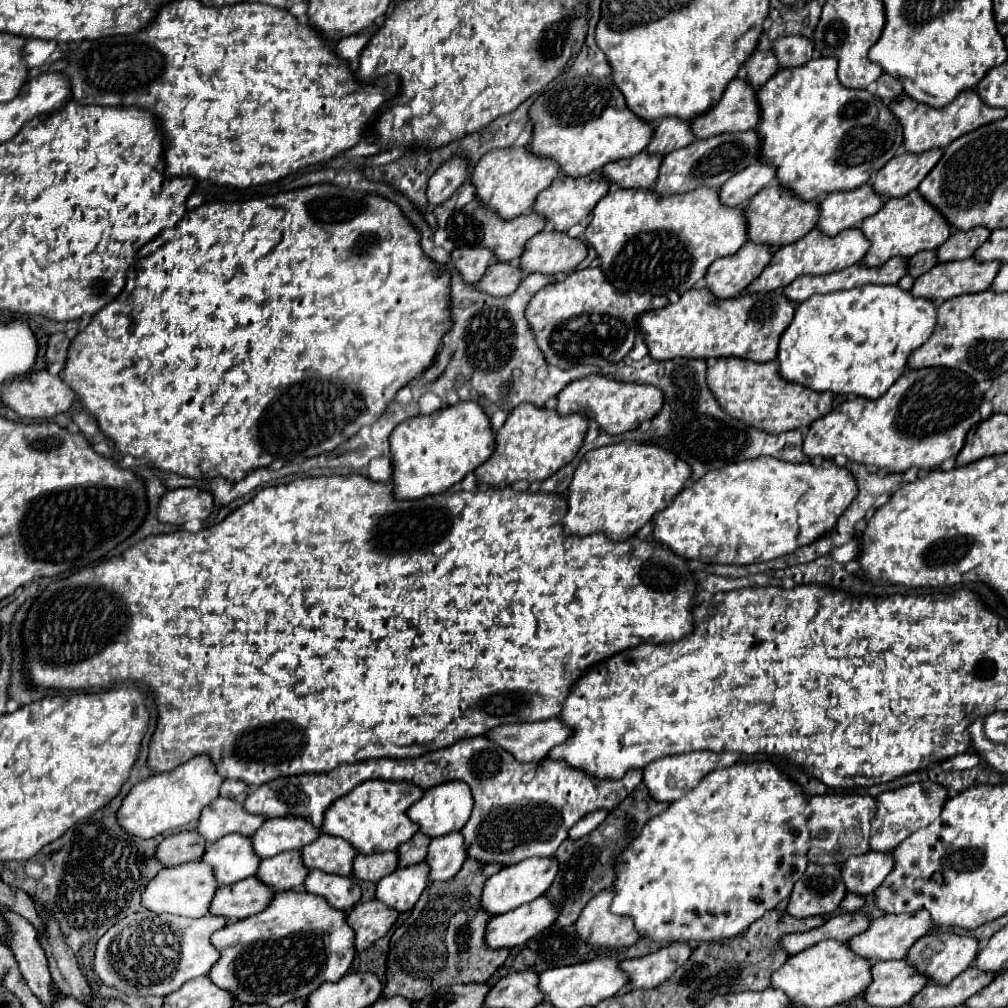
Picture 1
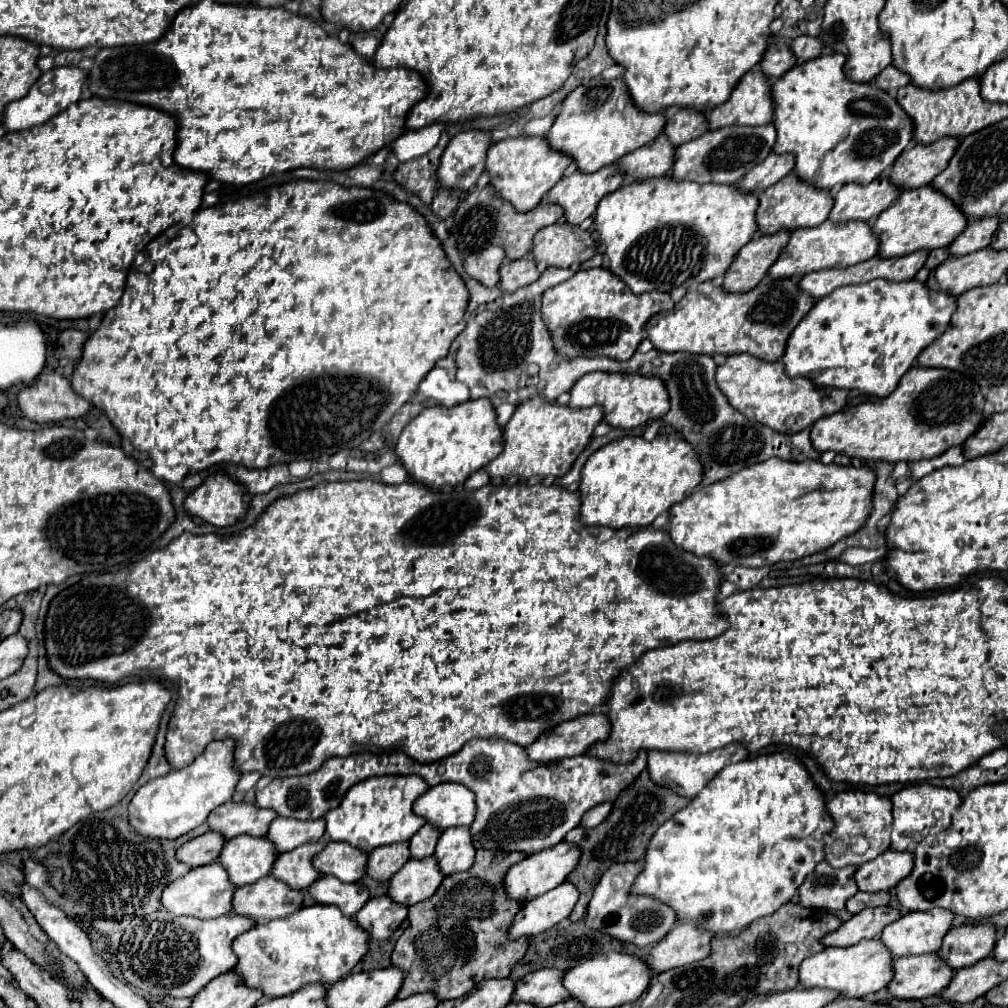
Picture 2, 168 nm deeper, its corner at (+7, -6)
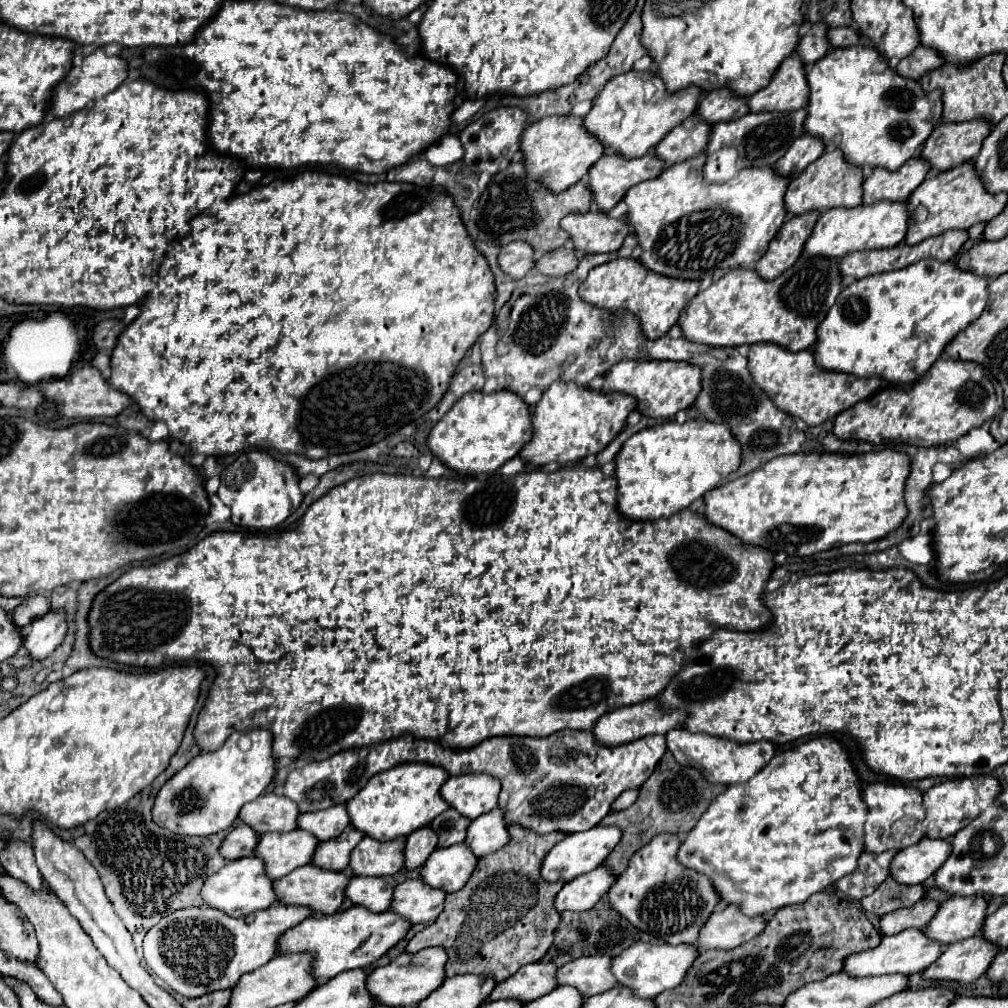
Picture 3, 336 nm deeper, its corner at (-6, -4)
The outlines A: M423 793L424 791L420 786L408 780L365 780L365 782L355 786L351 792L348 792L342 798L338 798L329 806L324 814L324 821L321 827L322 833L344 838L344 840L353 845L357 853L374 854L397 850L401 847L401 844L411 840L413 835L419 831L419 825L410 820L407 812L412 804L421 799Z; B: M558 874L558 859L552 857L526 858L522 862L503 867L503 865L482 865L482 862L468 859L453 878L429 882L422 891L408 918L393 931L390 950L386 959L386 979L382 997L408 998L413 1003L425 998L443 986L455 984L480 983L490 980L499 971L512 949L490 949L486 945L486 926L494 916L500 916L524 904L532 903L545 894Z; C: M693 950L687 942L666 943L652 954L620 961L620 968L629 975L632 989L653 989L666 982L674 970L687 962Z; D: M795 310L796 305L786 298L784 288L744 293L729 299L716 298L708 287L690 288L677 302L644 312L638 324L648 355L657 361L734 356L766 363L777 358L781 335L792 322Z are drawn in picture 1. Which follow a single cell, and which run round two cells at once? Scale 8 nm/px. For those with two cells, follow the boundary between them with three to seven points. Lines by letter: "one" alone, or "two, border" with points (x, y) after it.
A: one
B: two, border (504, 868), (491, 875), (484, 882), (481, 891), (479, 905), (493, 916)
C: one
D: one

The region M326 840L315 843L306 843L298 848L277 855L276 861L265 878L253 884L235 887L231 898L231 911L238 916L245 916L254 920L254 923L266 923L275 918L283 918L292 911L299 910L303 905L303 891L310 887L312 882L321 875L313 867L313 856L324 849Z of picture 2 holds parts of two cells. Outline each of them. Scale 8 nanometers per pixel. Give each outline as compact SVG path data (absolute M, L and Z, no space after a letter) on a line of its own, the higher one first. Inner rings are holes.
M326 840L306 843L277 855L269 875L284 882L293 890L307 890L321 875L313 867L313 856L324 849Z
M270 875L253 884L235 887L231 898L231 911L257 924L283 918L302 905L303 891L293 890Z

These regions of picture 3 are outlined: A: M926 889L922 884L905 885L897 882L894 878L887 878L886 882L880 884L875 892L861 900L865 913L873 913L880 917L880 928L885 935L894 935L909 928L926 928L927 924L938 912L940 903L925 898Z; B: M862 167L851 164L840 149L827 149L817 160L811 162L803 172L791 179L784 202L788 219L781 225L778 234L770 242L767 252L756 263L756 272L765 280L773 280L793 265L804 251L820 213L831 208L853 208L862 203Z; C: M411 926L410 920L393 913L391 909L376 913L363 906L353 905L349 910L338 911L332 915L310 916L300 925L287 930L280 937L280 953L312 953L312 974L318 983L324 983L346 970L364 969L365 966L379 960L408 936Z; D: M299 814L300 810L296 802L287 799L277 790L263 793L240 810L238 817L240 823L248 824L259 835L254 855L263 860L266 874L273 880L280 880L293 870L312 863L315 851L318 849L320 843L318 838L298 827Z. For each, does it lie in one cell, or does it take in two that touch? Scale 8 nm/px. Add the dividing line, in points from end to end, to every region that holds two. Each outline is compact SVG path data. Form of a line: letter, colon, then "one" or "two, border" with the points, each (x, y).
A: two, border (923, 897), (909, 907), (899, 908), (880, 917)
B: two, border (820, 212), (810, 209), (804, 213), (788, 217)
C: one
D: two, border (297, 826), (290, 831), (264, 832), (259, 835)

